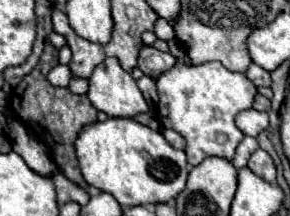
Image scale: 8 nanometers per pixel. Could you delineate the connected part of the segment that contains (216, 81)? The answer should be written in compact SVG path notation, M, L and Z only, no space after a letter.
M177 62L157 78L157 92L159 120L187 140L185 152L191 166L199 166L209 156L233 160L237 144L243 140L243 132L235 126L235 116L249 110L257 94L255 84L245 74L229 72L221 62L205 62L199 66Z

